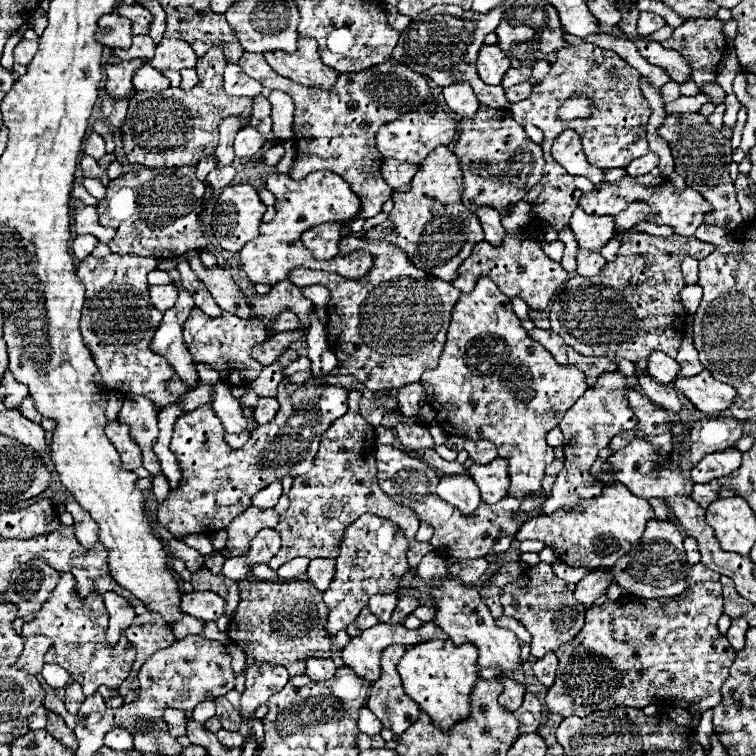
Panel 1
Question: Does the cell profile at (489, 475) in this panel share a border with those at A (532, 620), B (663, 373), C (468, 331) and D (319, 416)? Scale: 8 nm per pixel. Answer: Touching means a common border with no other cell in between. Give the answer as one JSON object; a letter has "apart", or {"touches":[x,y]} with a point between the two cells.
{"A":"apart","B":"apart","C":{"touches":[507,472]},"D":"apart"}

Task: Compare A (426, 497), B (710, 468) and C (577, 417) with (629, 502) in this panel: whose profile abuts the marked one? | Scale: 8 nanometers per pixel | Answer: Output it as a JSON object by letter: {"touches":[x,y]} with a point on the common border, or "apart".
{"A":{"touches":[525,523]},"B":"apart","C":{"touches":[576,503]}}

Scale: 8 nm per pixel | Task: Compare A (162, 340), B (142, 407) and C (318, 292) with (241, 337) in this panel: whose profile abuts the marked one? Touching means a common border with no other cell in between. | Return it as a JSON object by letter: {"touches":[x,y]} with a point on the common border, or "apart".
{"A":{"touches":[184,338]},"B":"apart","C":"apart"}

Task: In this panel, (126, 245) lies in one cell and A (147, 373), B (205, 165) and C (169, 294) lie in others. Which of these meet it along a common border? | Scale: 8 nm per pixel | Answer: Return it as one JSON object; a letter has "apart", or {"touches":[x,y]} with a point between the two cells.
{"A":{"touches":[135,255]},"B":{"touches":[197,175]},"C":"apart"}

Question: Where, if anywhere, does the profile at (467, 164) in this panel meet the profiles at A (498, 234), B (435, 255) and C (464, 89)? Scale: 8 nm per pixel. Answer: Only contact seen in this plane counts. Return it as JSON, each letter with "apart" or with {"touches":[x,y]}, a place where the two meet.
{"A":{"touches":[489,207]},"B":{"touches":[462,181]},"C":{"touches":[471,115]}}

